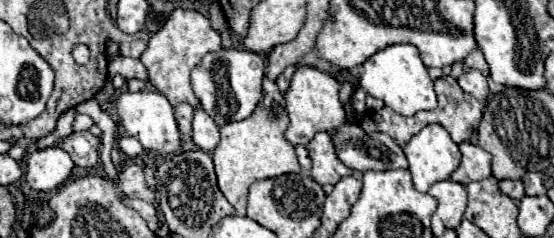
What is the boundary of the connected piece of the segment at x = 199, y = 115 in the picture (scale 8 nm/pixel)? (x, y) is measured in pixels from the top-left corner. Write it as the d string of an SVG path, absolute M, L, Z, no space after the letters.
M198 107L198 109L194 111L192 139L194 139L194 143L196 143L202 151L212 151L212 149L218 145L218 141L220 141L220 133L218 133L216 123L212 121L212 117L210 117L202 107Z

